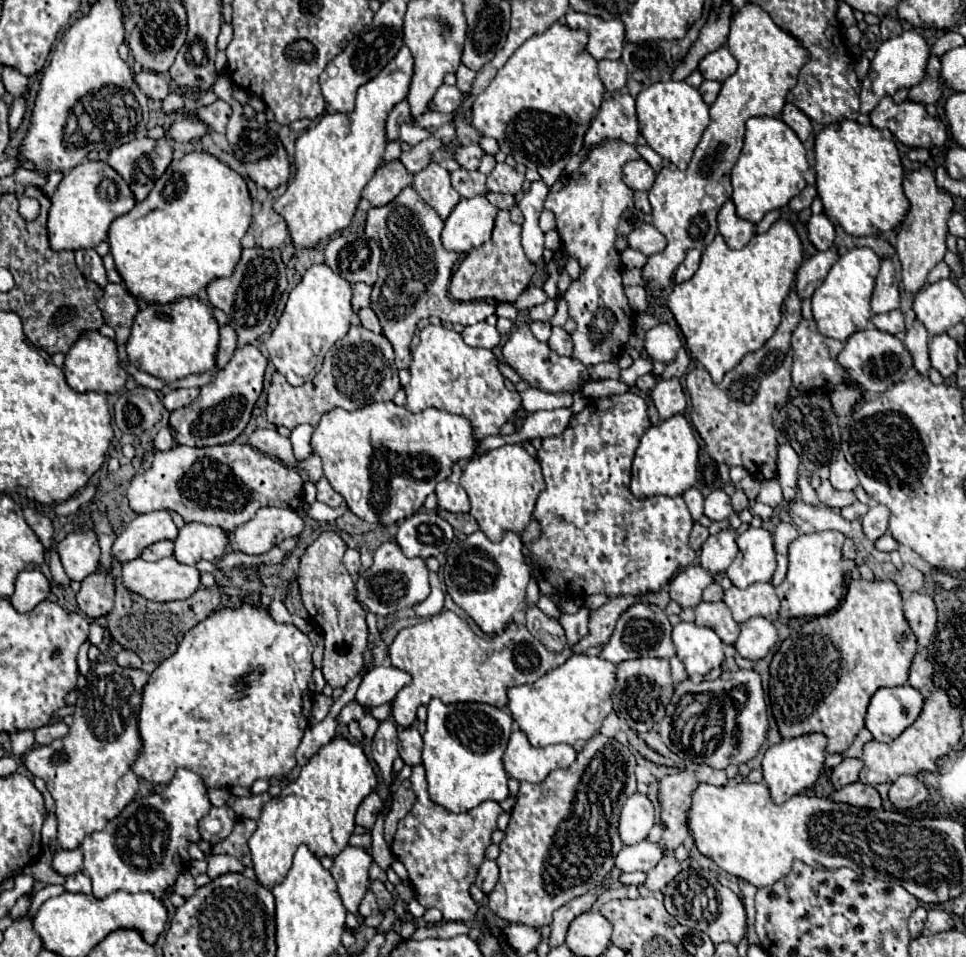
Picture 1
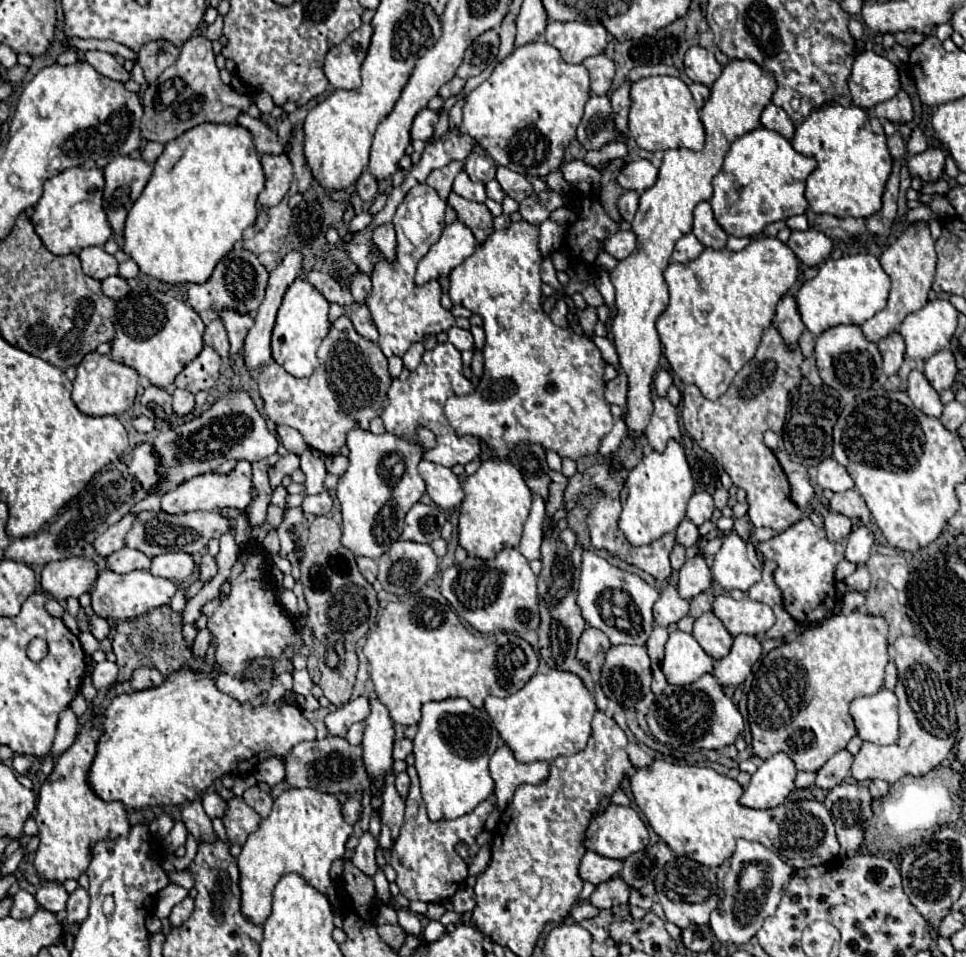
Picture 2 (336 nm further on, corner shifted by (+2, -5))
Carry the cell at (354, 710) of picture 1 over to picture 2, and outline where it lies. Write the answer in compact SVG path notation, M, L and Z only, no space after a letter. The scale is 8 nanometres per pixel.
M370 698L370 716L362 722L364 735L362 746L362 764L370 778L372 794L372 812L382 810L380 790L384 788L384 780L392 770L392 746L394 746L394 724L386 710L386 706Z

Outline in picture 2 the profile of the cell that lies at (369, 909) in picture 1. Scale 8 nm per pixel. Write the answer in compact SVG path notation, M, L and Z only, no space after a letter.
M364 832L362 838L360 838L360 844L352 856L352 864L362 870L366 876L374 876L378 872L378 864L376 864L376 858L374 858L374 850L376 850L376 840L370 832Z

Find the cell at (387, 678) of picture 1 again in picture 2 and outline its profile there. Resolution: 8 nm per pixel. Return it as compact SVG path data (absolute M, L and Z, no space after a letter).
M360 696L330 712L326 716L326 728L332 736L344 736L352 724L362 722L368 714L370 714L370 702L366 696Z

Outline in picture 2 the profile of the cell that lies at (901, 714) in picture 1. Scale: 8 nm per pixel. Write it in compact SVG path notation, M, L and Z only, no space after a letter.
M882 688L878 694L860 696L852 702L850 714L862 740L880 746L898 742L898 698L894 692Z

